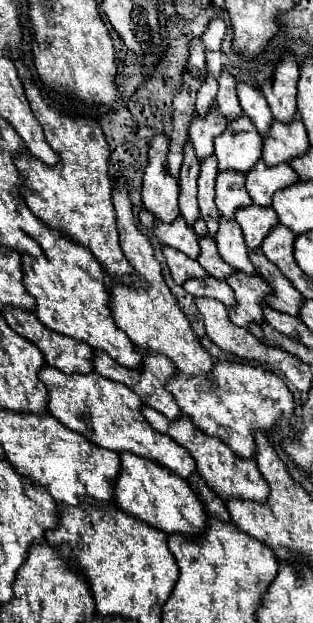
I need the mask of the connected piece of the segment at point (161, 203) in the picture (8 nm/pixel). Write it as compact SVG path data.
M155 137L149 147L149 165L143 175L143 205L159 221L171 223L179 217L177 181L167 171L167 137Z

